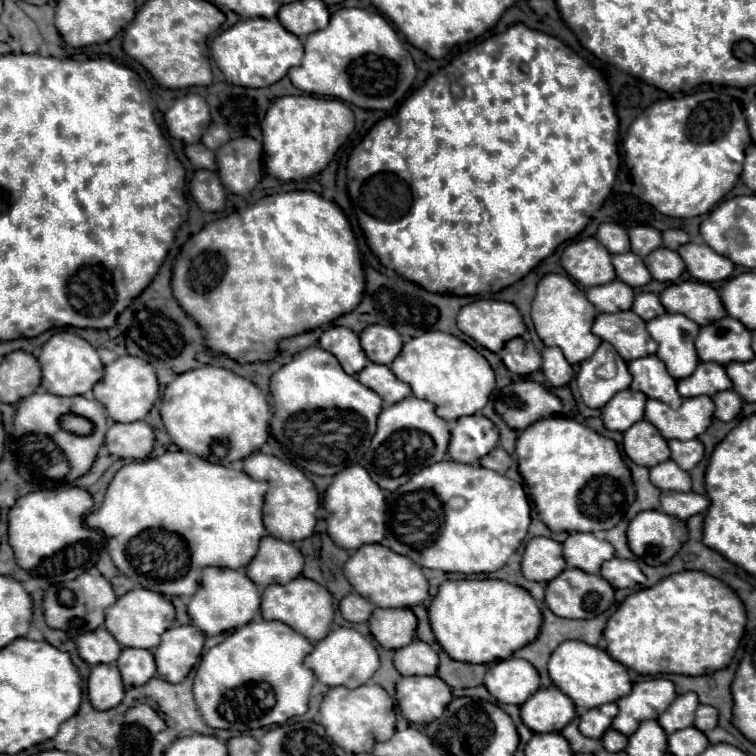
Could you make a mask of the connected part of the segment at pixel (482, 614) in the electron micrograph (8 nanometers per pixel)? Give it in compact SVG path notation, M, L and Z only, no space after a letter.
M446 580L436 598L432 600L430 608L430 626L440 642L440 646L446 650L446 654L454 660L460 662L472 662L472 664L490 664L494 660L506 660L510 658L516 650L522 646L530 644L536 640L540 624L542 624L542 614L538 610L536 600L530 596L528 590L508 584L504 580Z

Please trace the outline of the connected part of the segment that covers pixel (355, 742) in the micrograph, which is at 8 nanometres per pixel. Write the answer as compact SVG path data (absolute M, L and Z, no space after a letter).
M364 684L360 688L330 688L320 704L320 724L326 728L330 740L344 748L344 752L362 754L372 752L378 742L390 740L396 730L396 712L390 694L378 684Z

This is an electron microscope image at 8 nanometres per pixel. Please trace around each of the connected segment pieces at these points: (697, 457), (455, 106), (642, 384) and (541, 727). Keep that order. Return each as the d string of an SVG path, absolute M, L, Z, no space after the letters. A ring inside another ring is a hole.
M670 440L668 446L670 446L670 452L672 452L670 458L676 464L680 464L680 468L684 468L684 470L692 470L704 456L704 446L702 446L700 440L688 440L688 442Z
M514 24L506 32L493 35L488 40L478 42L476 48L462 52L446 70L430 76L426 84L418 88L392 116L382 118L366 134L348 160L348 194L370 250L386 268L392 268L406 280L416 282L428 292L436 294L480 296L486 294L486 290L500 292L502 288L524 278L562 242L580 234L590 222L590 216L610 196L620 166L618 128L613 97L602 74L556 36L532 30L524 24ZM452 84L462 88L462 96L452 92Z
M658 356L630 360L628 370L632 374L632 390L640 390L648 398L660 400L672 408L680 408L682 396L676 392L676 380L668 376L668 370Z
M540 688L520 706L520 714L532 732L560 732L576 718L576 708L558 688Z

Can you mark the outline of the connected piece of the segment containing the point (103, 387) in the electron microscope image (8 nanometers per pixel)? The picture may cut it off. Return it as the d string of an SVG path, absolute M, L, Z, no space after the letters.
M122 356L104 368L104 380L94 386L94 398L104 404L108 416L114 422L142 420L158 398L158 380L154 366L136 356Z

